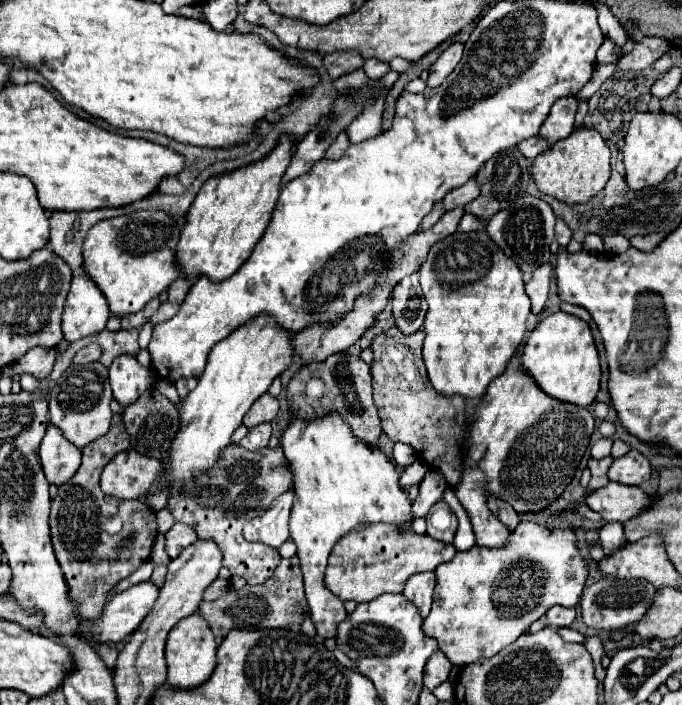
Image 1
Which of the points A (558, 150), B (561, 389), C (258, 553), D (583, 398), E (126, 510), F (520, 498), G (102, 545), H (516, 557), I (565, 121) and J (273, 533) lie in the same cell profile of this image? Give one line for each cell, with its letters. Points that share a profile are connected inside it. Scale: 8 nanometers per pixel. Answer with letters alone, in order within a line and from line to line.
A
B D
C
E G
F
H
I
J

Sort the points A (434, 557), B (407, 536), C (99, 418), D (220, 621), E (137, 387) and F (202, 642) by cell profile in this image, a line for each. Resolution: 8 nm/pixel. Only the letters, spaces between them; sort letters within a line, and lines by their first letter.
A B
C
D
E
F

